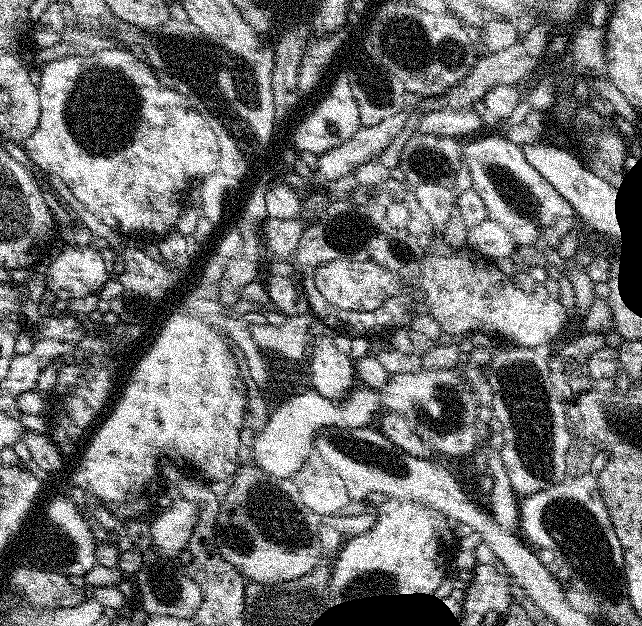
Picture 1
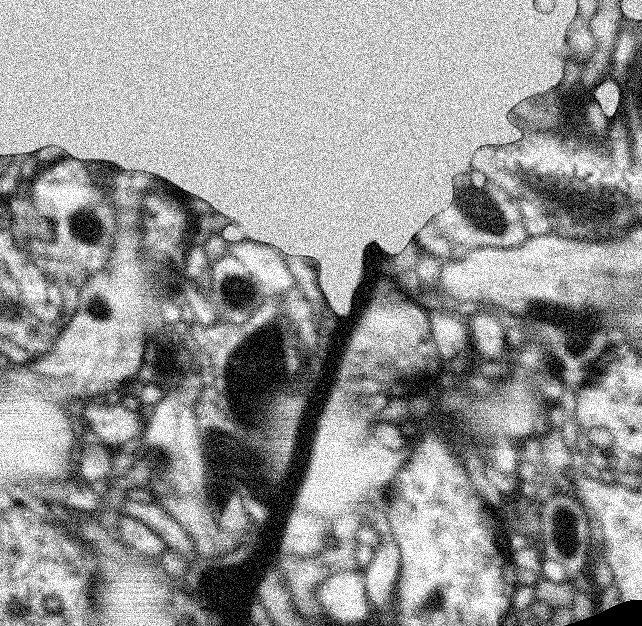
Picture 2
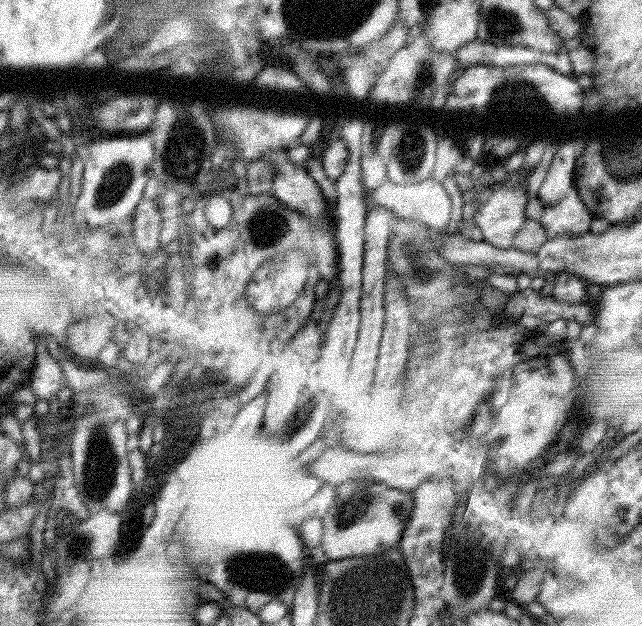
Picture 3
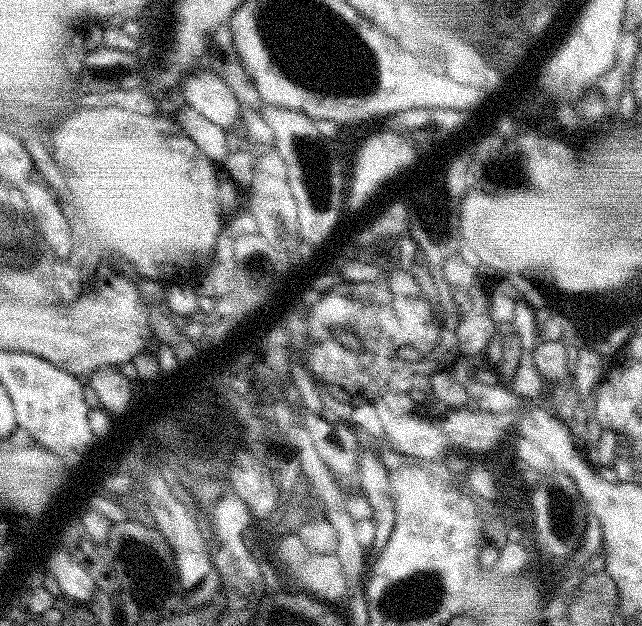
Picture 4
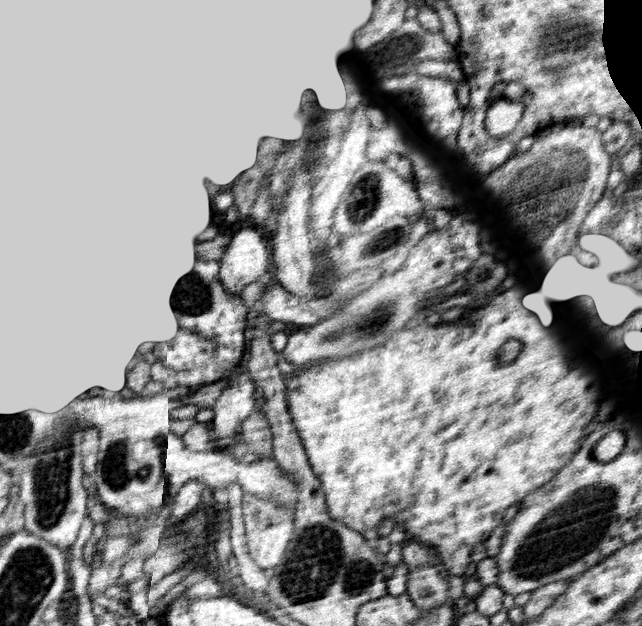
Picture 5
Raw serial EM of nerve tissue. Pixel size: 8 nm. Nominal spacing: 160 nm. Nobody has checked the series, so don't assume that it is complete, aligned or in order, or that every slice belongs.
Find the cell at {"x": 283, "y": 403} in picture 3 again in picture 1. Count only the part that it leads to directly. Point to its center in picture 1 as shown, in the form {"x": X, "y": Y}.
{"x": 333, "y": 373}

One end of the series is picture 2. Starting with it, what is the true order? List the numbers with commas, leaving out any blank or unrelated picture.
2, 4, 3, 1, 5

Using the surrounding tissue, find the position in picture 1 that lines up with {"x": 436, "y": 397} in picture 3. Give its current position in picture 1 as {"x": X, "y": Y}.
{"x": 199, "y": 416}

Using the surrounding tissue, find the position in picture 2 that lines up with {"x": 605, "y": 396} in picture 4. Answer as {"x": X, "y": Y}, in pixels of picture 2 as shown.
{"x": 594, "y": 401}

